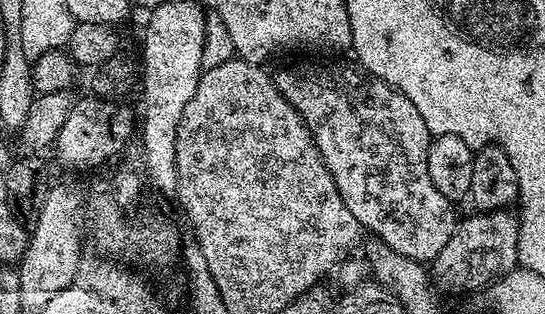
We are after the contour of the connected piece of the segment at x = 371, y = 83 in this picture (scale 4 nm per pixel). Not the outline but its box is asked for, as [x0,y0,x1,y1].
[273,64,457,262]

